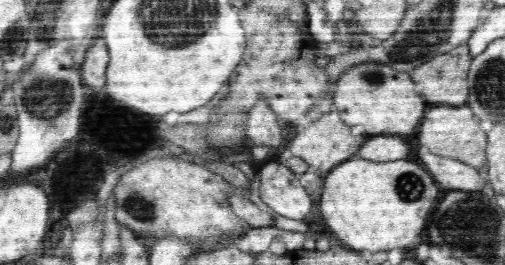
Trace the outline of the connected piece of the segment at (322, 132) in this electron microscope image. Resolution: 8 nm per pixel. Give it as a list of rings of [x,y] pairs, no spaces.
[[[329,112],[325,116],[321,116],[319,120],[315,120],[311,126],[307,124],[307,128],[303,132],[297,132],[295,138],[289,142],[288,147],[293,153],[293,157],[302,158],[311,167],[319,168],[321,172],[329,172],[337,162],[341,162],[347,158],[351,158],[357,154],[359,147],[365,142],[367,136],[363,138],[353,136],[351,128],[347,124],[341,122],[337,112]]]

